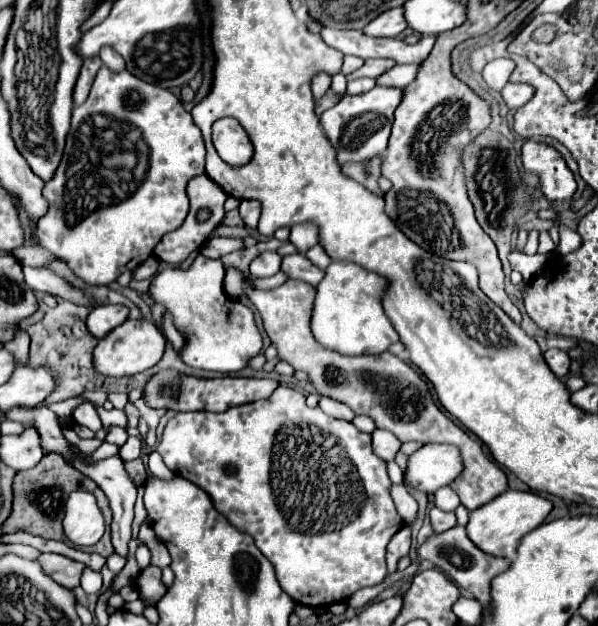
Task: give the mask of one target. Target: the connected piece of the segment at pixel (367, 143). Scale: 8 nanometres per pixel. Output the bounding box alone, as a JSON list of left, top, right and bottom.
[321,85,405,163]

